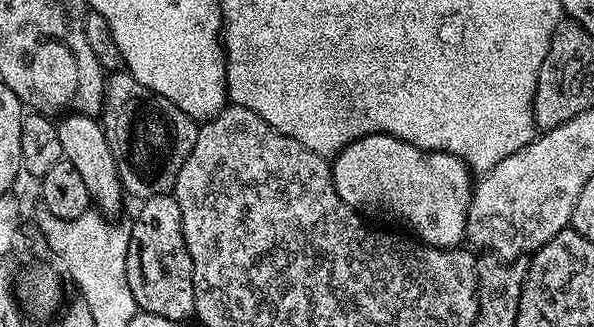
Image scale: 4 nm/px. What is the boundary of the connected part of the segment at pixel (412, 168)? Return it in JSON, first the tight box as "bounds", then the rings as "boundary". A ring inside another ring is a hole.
{"bounds":[332,134,472,248],"boundary":[[[375,134],[365,136],[359,140],[353,140],[352,143],[346,145],[344,151],[338,153],[332,160],[332,171],[334,174],[334,185],[336,186],[336,194],[340,194],[340,198],[350,208],[355,210],[363,210],[367,208],[370,212],[383,212],[390,220],[395,220],[398,224],[403,224],[406,228],[411,228],[413,235],[417,237],[421,243],[429,244],[432,248],[457,248],[466,240],[466,219],[468,218],[468,210],[470,209],[470,196],[472,193],[472,173],[463,160],[456,158],[447,152],[429,152],[423,148],[412,146],[408,142],[404,142],[395,136],[383,136]]]}

